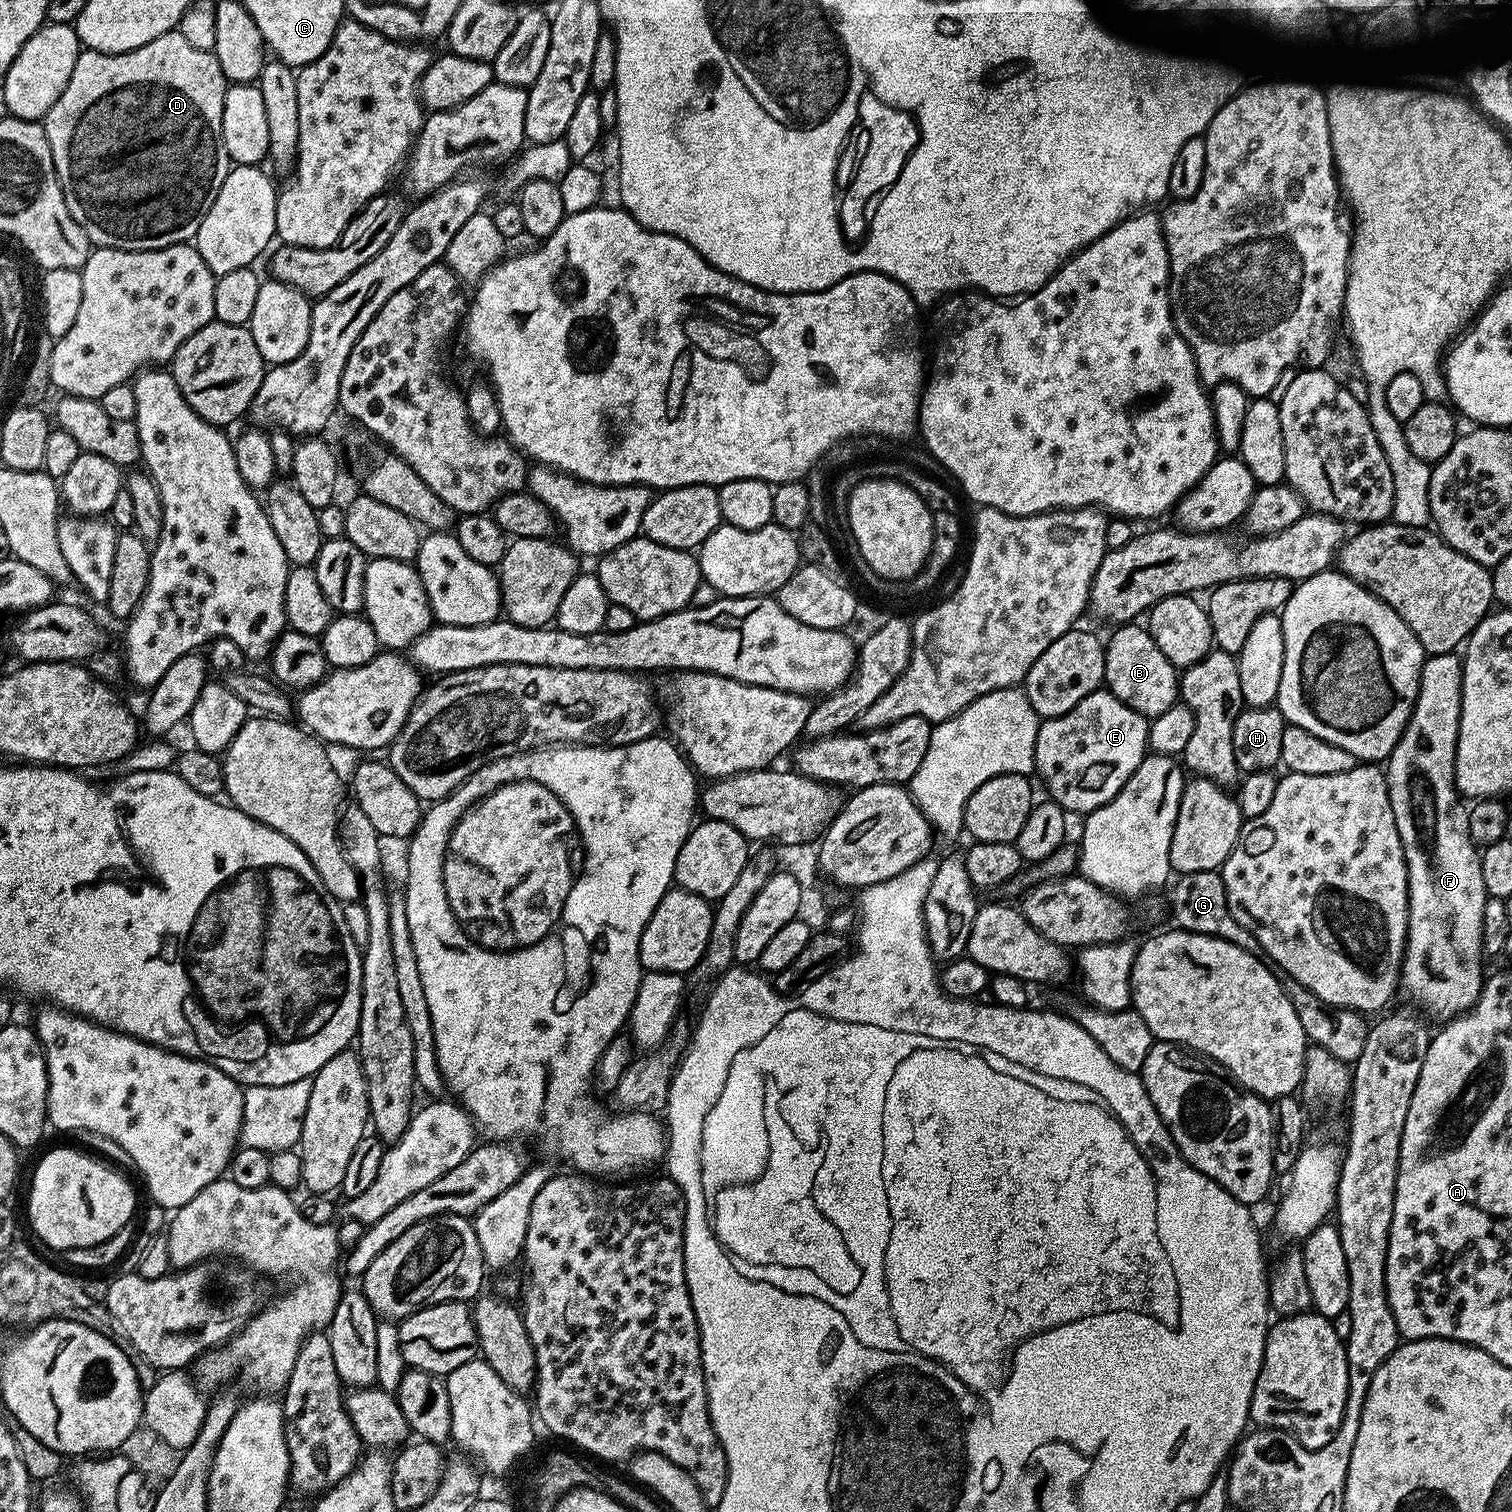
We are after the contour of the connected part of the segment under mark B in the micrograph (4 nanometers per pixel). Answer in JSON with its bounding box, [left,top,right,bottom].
[1104,622,1180,718]

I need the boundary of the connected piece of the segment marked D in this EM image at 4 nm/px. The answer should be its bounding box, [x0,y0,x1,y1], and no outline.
[42,30,230,252]

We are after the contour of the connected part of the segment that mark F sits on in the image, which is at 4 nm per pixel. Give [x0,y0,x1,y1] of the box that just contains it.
[1386,655,1489,1022]

